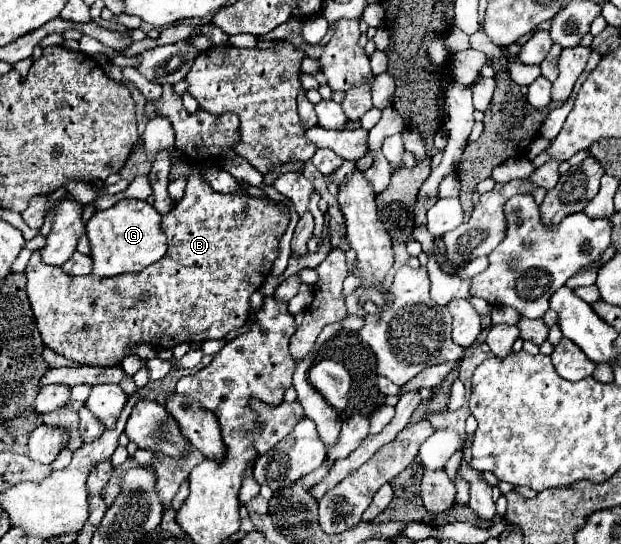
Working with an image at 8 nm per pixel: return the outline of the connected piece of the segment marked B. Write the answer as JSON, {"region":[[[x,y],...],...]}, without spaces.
{"region":[[[192,165],[192,173],[188,177],[184,197],[172,207],[172,211],[164,213],[162,221],[160,221],[162,233],[168,239],[168,251],[160,261],[146,267],[144,271],[140,271],[136,275],[116,275],[116,277],[108,277],[108,279],[96,279],[94,275],[72,277],[72,275],[66,275],[60,267],[44,265],[40,261],[40,255],[32,253],[32,257],[28,261],[28,267],[26,267],[26,277],[28,277],[26,295],[28,295],[28,301],[32,305],[36,325],[40,327],[40,337],[42,337],[44,345],[48,349],[52,349],[54,353],[64,355],[66,359],[70,359],[70,361],[74,361],[78,365],[94,365],[94,367],[116,367],[116,365],[120,365],[122,359],[128,355],[130,347],[134,347],[134,345],[150,345],[156,351],[160,351],[160,349],[174,349],[180,343],[202,343],[202,341],[208,341],[208,339],[224,339],[232,329],[238,329],[238,327],[242,327],[246,323],[248,309],[250,309],[248,299],[250,299],[252,291],[260,289],[260,285],[266,281],[266,275],[270,273],[272,261],[276,259],[276,253],[278,253],[278,241],[284,235],[284,231],[288,227],[288,221],[290,221],[290,205],[286,201],[272,201],[272,199],[250,197],[250,195],[220,195],[202,177],[200,167]]]}

